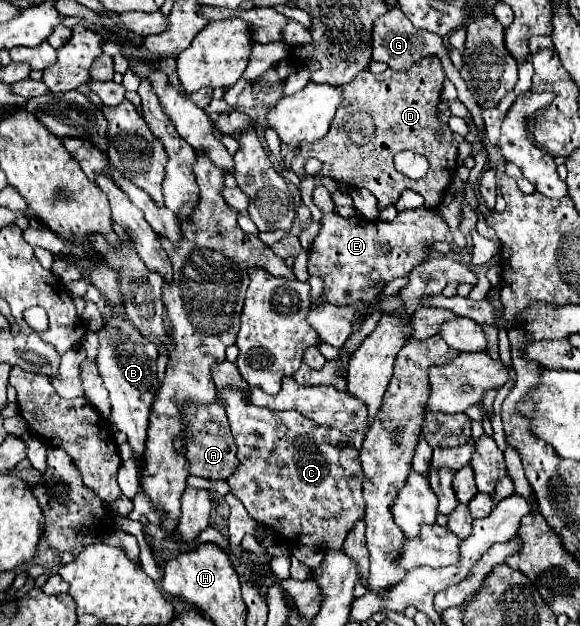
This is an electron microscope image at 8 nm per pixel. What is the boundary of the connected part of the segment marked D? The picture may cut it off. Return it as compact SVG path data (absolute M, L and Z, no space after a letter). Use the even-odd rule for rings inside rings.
M423 58L405 72L385 70L383 76L363 72L355 82L349 82L341 88L343 94L343 110L359 110L359 114L371 116L375 126L375 134L371 134L371 142L367 146L355 146L355 142L347 142L347 136L339 136L339 130L331 126L327 136L309 146L301 144L299 154L291 160L291 170L299 176L299 180L307 178L305 162L309 158L321 160L321 170L317 176L327 176L335 182L343 182L349 188L367 188L377 198L377 208L383 210L395 204L403 190L413 190L425 198L425 208L435 210L441 204L443 194L451 186L458 161L458 143L453 140L453 132L445 122L437 118L437 104L441 102L441 84L445 80L439 58ZM441 130L441 142L435 134ZM401 150L413 150L423 154L429 160L429 174L421 180L411 180L405 174L397 172L393 166L393 156Z

